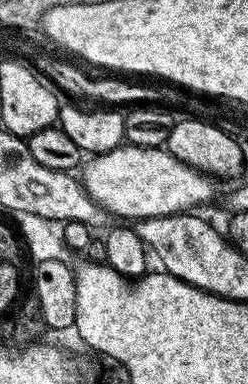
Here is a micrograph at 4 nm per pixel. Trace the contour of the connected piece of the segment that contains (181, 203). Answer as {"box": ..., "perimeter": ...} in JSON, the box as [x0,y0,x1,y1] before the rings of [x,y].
{"box":[84,144,214,220],"perimeter":[[[122,144],[110,154],[90,157],[88,162],[84,167],[85,189],[105,211],[115,214],[119,220],[162,218],[193,212],[201,208],[197,206],[213,198],[214,179],[175,160],[175,156],[171,156],[165,148]]]}

